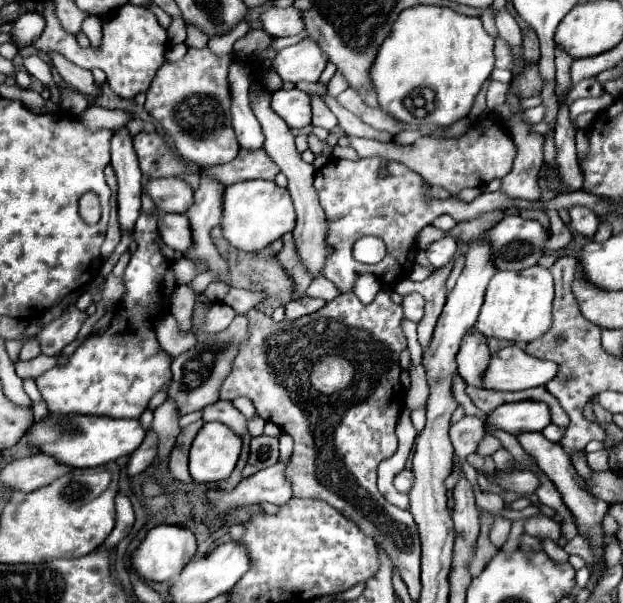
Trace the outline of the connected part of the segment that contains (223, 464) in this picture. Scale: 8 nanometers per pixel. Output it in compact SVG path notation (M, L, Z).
M204 423L190 447L190 475L196 483L218 483L230 477L242 439L222 423Z

